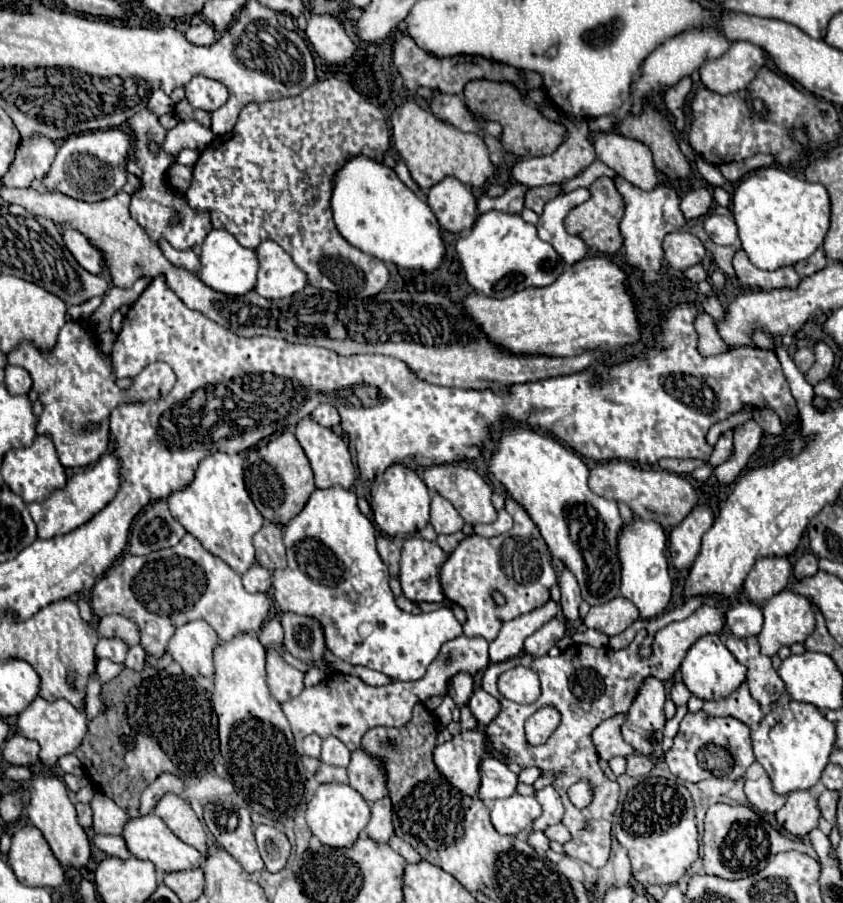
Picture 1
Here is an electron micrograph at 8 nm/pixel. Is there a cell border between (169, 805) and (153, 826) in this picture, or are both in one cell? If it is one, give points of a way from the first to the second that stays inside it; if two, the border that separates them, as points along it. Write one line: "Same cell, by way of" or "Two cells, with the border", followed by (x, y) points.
Two cells, with the border (155, 813), (182, 842), (197, 848), (198, 852), (206, 856)

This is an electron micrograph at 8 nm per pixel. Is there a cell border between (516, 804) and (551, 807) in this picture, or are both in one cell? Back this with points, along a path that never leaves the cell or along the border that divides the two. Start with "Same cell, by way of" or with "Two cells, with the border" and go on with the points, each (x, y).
Two cells, with the border (529, 831), (534, 820), (542, 815), (540, 803), (535, 795)

